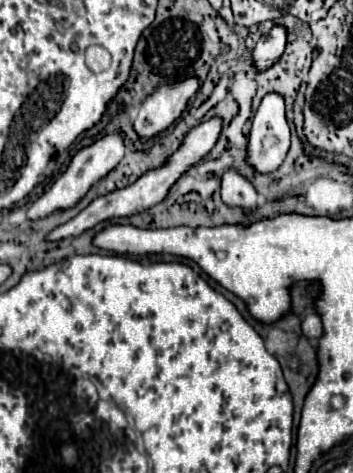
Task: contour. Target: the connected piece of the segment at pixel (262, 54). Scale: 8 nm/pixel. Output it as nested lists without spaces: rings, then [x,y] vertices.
[[[274,24],[270,32],[260,38],[260,42],[252,50],[252,58],[258,70],[270,68],[282,56],[284,46],[286,46],[286,34],[288,30],[284,30],[284,26]]]

